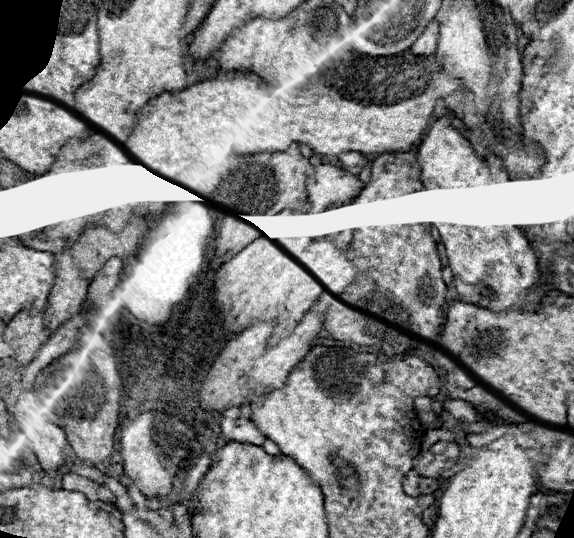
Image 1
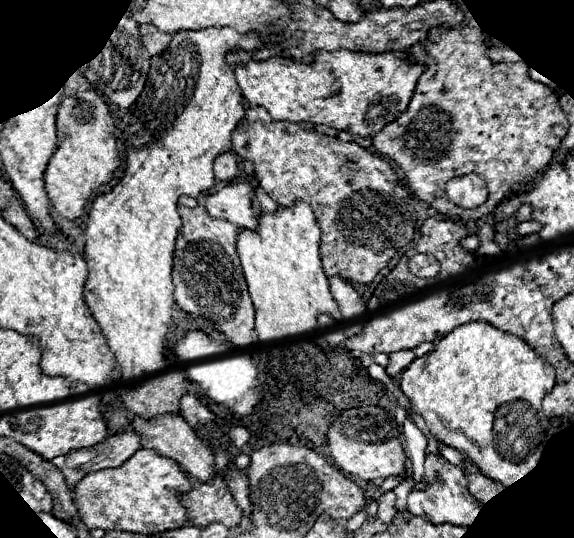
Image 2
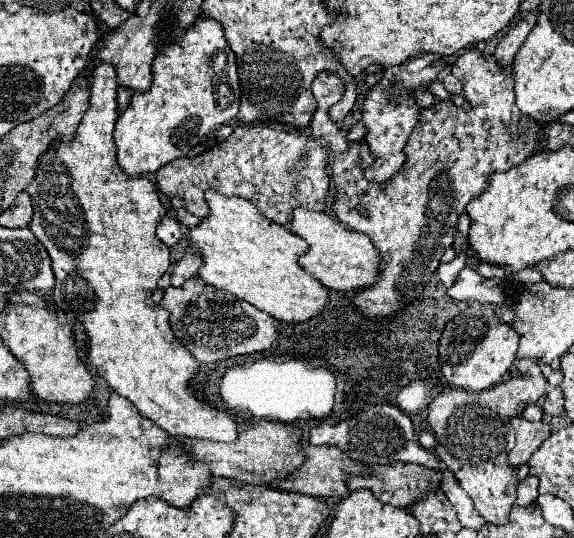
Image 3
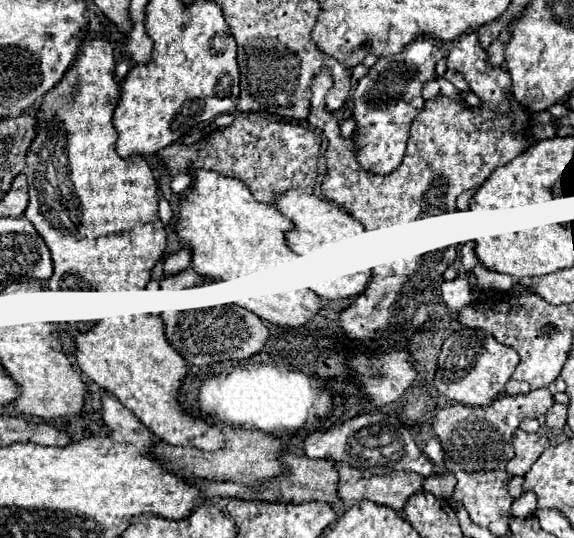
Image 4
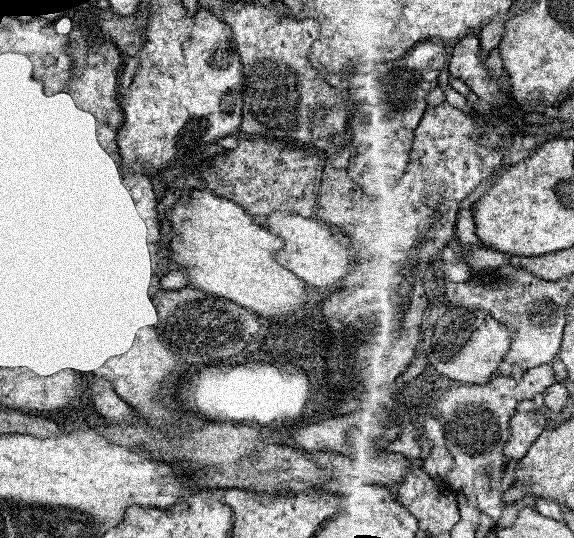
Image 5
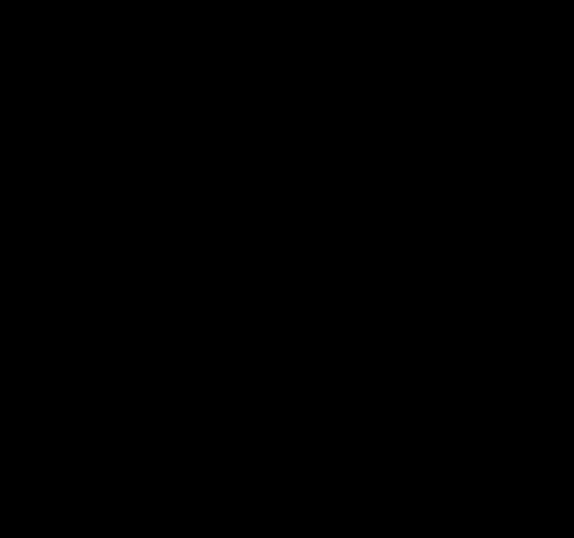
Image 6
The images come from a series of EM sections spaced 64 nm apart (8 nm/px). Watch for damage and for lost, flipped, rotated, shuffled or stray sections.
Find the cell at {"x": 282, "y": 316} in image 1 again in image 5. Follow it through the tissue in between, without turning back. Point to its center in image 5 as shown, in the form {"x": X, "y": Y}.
{"x": 220, "y": 249}

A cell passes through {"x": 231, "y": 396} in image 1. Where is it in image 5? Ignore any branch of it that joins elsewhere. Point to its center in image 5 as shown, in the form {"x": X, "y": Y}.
{"x": 311, "y": 250}

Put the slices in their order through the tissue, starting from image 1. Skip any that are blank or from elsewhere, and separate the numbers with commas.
1, 2, 3, 4, 5

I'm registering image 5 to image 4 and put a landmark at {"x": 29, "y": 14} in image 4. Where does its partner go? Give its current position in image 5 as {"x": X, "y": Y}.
{"x": 32, "y": 39}

